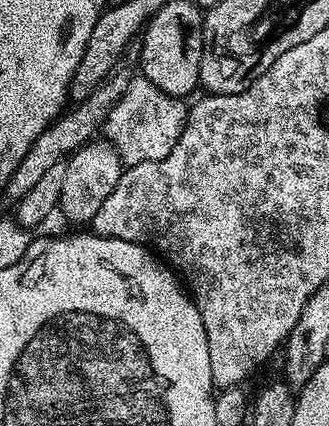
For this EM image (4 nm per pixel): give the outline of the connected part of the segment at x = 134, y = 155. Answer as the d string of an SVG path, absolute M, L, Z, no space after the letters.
M133 76L130 77L124 96L117 101L115 108L111 108L104 122L103 138L115 148L126 167L163 160L163 156L175 148L183 132L186 113L187 106L182 99L155 88L155 84L151 84L151 80L144 76Z

